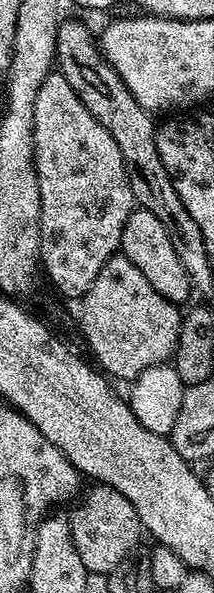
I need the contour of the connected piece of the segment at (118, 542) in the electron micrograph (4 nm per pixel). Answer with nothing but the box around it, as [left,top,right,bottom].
[69,485,143,575]

